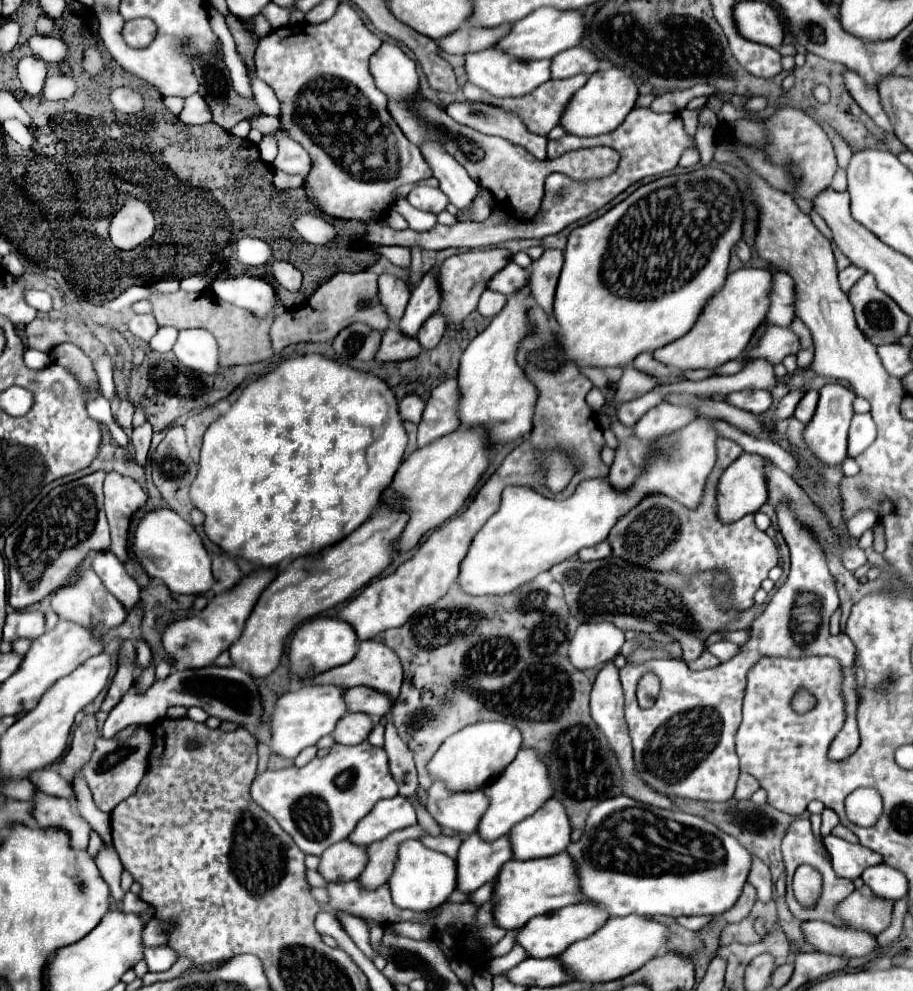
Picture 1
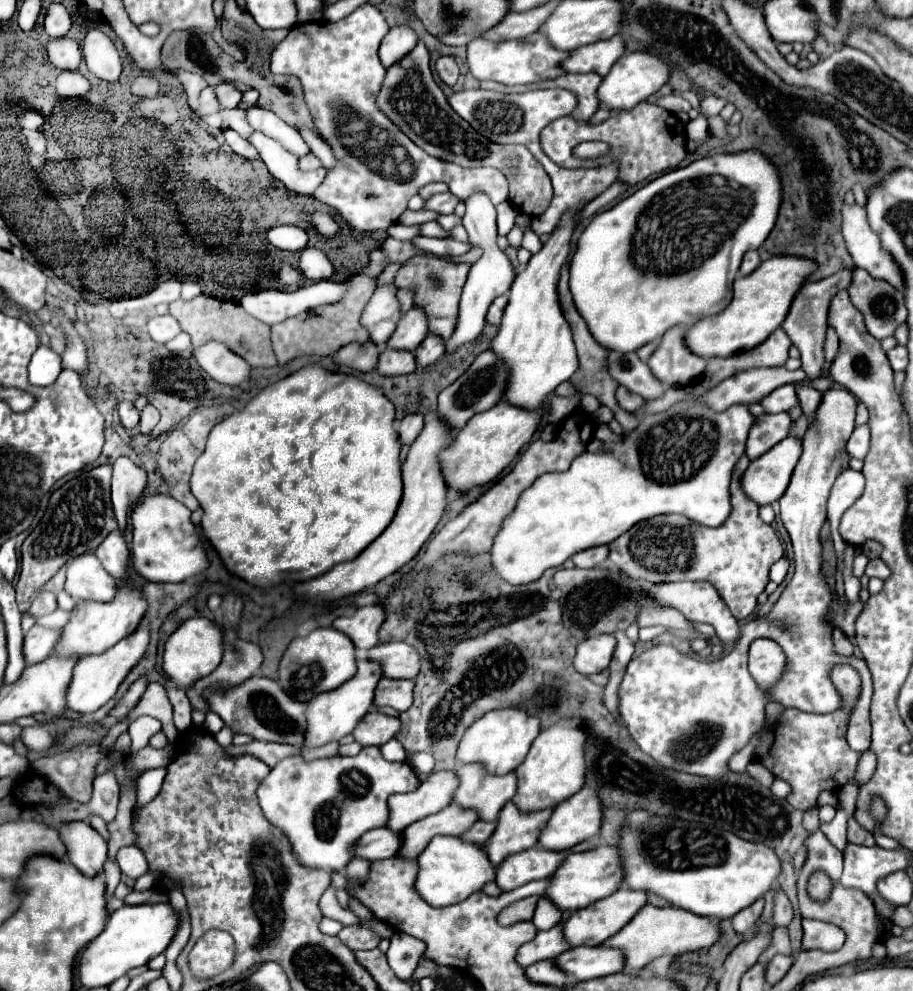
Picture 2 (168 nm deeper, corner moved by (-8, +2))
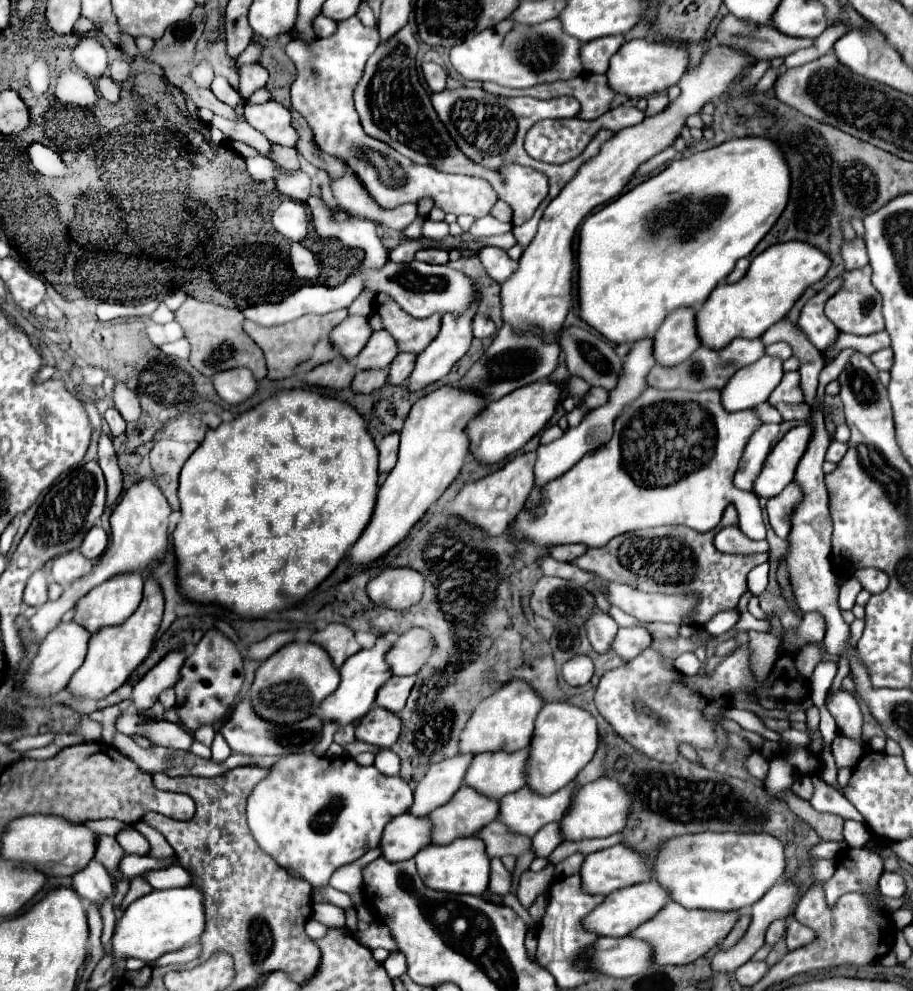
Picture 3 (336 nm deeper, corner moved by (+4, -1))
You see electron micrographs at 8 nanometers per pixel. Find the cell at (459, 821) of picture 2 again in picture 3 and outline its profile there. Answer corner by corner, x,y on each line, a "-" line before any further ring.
462,786
448,804
428,814
434,824
432,842
448,844
460,836
472,836
496,820
498,812
498,802
488,800
488,796
480,796
474,788

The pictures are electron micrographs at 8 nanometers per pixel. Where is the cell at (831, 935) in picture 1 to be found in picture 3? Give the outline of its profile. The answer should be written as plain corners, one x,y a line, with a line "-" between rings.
792,920
792,922
786,926
786,946
788,946
788,950
796,950
796,948
800,948
800,946
806,946
806,944
810,944
814,938
816,938
816,934
814,934
810,928
802,926
798,920

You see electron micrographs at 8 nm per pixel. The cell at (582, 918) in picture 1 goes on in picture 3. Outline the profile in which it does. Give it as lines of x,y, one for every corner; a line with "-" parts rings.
656,880
632,884
624,890
616,890
612,894
608,894
606,900
596,908
596,912
588,914
588,918
584,920
584,928
588,932
596,932
600,936
628,936
640,924
644,924
646,920
652,920
652,916
656,916
656,912
660,912
660,908
664,908
664,904
668,904
668,900
670,900
668,892
664,892
664,888
660,888
660,884
656,884

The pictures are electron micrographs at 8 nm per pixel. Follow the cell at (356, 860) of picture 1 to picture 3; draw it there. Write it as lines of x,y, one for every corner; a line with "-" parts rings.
404,812
386,824
380,848
390,862
410,860
420,848
432,844
430,836
432,822
428,816
412,816
410,812

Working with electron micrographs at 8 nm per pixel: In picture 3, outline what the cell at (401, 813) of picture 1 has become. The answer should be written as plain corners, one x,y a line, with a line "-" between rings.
456,754
444,762
432,764
426,776
418,782
410,812
414,816
424,816
424,812
430,814
432,810
444,806
462,786
464,772
468,770
470,762
472,756

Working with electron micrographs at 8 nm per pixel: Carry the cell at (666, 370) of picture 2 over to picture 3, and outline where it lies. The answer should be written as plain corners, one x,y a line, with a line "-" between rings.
678,308
664,320
654,336
654,358
662,366
676,366
688,360
698,346
700,338
696,336
696,310

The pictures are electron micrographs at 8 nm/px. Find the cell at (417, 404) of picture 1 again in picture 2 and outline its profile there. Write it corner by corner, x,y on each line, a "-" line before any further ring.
410,413
406,415
402,421
400,421
400,441
402,443
412,443
418,435
420,435
420,429
424,427
424,421
426,417
422,413

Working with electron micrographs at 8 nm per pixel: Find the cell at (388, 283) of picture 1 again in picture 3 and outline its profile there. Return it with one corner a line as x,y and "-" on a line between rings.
352,316
346,318
342,324
338,324
330,332
332,346
338,350
340,356
346,360
352,360
358,356
358,352
366,346
368,338
372,336
372,328
368,324
368,318
364,316

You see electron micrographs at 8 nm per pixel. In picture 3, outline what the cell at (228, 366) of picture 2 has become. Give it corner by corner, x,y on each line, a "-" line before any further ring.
234,368
234,370
218,372
216,376
212,376
212,382
218,396
228,404
242,404
250,396
254,396
258,390
258,384
252,372
248,372
248,368

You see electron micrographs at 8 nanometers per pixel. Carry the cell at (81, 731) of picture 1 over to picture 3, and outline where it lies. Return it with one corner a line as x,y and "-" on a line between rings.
100,836
98,838
100,842
98,842
98,848
96,848
96,856
94,856
94,860
96,862
100,862
106,870
108,870
108,874
110,874
110,878
114,880
114,882
120,882
120,880
124,880
124,876
120,874
120,870
118,870
118,864
120,864
120,860
124,858
124,850
122,850
122,846
116,842
116,838
112,838
112,836

